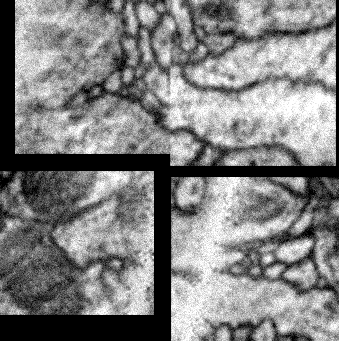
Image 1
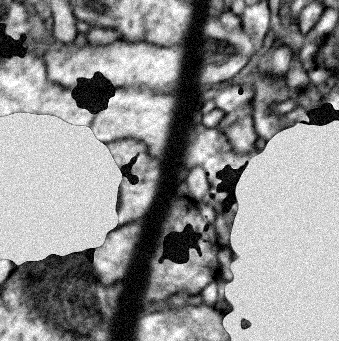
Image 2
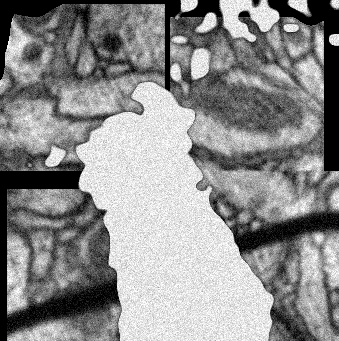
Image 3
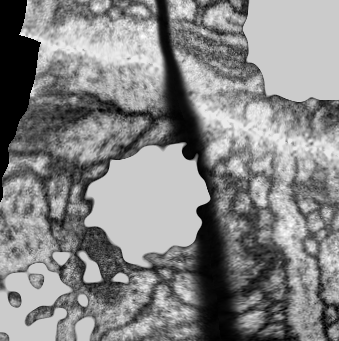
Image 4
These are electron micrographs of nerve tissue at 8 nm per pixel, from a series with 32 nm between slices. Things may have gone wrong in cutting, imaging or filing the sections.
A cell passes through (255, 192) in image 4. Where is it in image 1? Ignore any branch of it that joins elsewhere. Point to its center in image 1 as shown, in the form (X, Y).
(264, 336)

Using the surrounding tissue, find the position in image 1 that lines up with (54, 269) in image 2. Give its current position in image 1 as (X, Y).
(29, 258)

